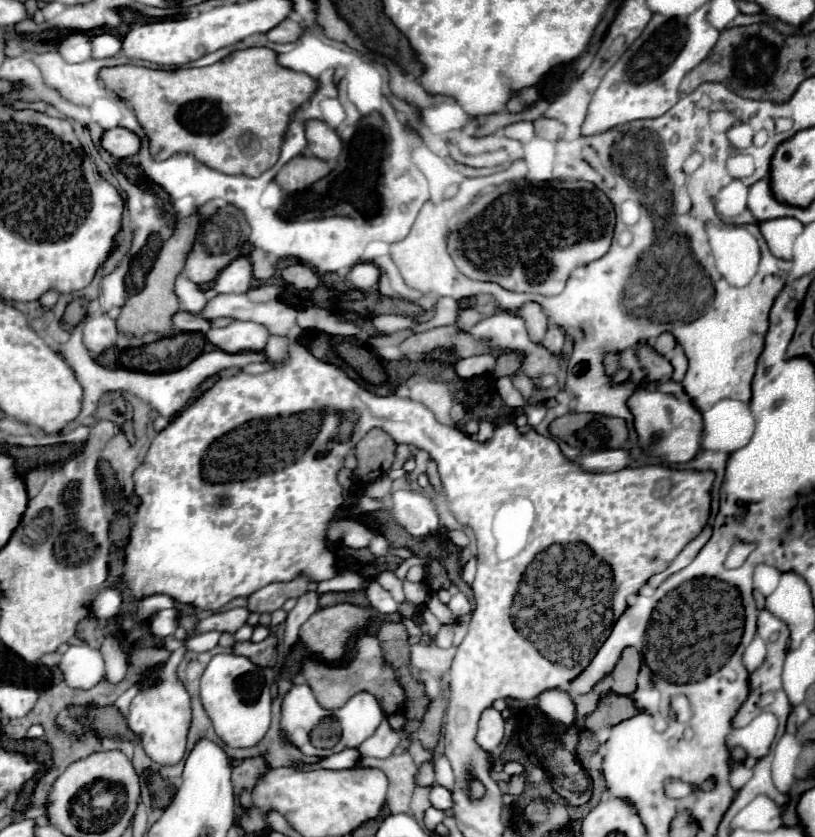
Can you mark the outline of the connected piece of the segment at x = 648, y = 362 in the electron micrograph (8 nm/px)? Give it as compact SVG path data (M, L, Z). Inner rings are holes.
M642 346L642 348L636 352L636 356L638 356L638 360L646 366L648 378L652 378L652 380L670 378L672 372L674 372L674 366L670 364L670 360L668 360L666 356L656 354L650 346Z

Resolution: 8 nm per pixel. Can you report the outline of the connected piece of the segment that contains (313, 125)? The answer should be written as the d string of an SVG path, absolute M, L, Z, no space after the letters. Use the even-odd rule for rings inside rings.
M310 120L306 124L306 138L308 138L308 150L312 156L320 160L336 160L342 152L342 140L338 138L336 130L326 126L324 122Z

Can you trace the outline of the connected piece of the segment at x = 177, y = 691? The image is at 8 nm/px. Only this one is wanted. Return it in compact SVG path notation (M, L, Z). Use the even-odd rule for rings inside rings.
M180 646L170 654L168 662L160 670L160 682L152 688L140 690L138 696L132 700L130 714L128 714L128 726L142 738L142 746L146 754L162 766L174 766L184 758L188 730L192 724L190 694L176 674L176 668L182 662L184 654L186 654L186 646Z

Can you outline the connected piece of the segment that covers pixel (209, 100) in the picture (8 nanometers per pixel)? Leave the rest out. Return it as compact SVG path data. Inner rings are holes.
M270 48L238 50L204 68L102 68L100 78L134 106L156 160L186 152L224 174L244 174L252 178L278 162L282 134L286 134L290 114L314 94L314 78L284 68L278 62L278 54ZM244 134L250 136L250 146L242 142Z

